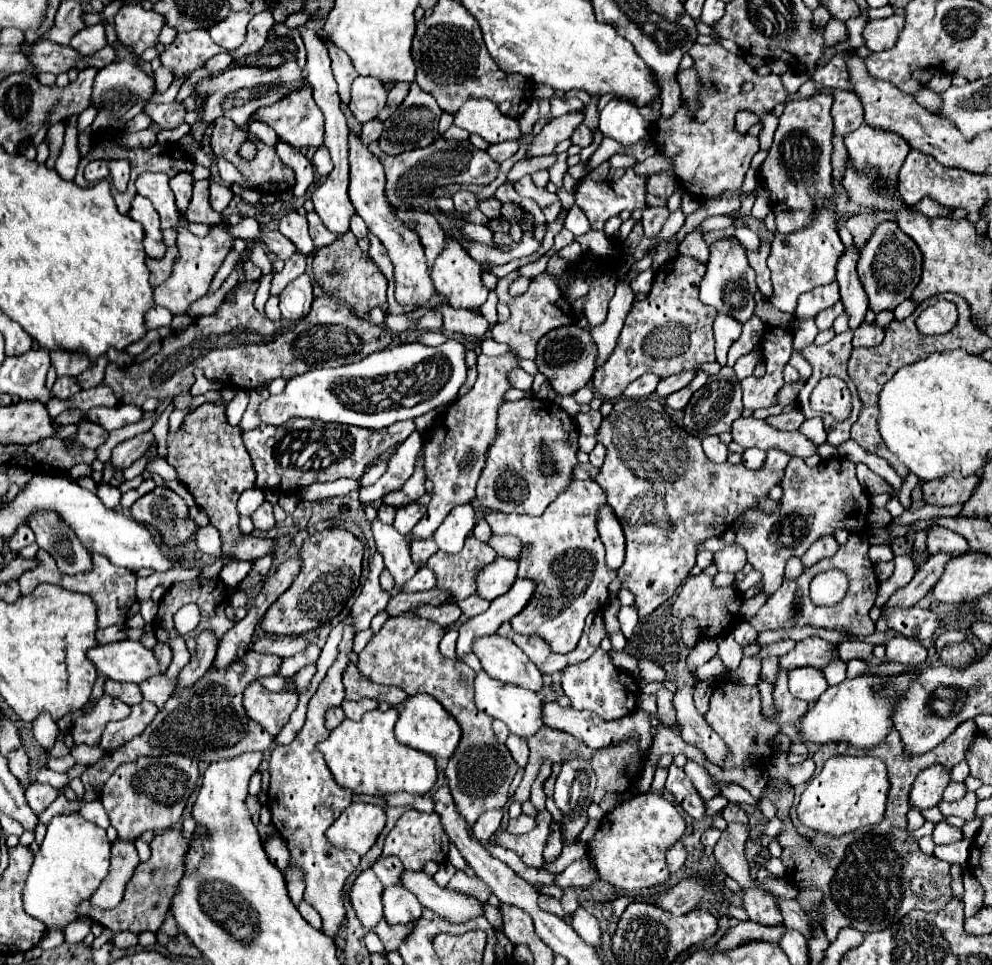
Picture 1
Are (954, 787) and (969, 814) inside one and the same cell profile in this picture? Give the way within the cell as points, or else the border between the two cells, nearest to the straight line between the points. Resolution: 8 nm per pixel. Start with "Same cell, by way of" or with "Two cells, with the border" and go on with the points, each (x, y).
Two cells, with the border (942, 800), (947, 802), (958, 801), (962, 797), (964, 797), (968, 791)

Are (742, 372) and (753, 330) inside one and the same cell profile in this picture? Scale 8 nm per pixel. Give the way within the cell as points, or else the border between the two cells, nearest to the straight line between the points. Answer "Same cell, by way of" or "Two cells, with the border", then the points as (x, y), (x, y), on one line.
Two cells, with the border (734, 367), (735, 362), (741, 356), (744, 356), (745, 354), (749, 354), (749, 352), (754, 351)

